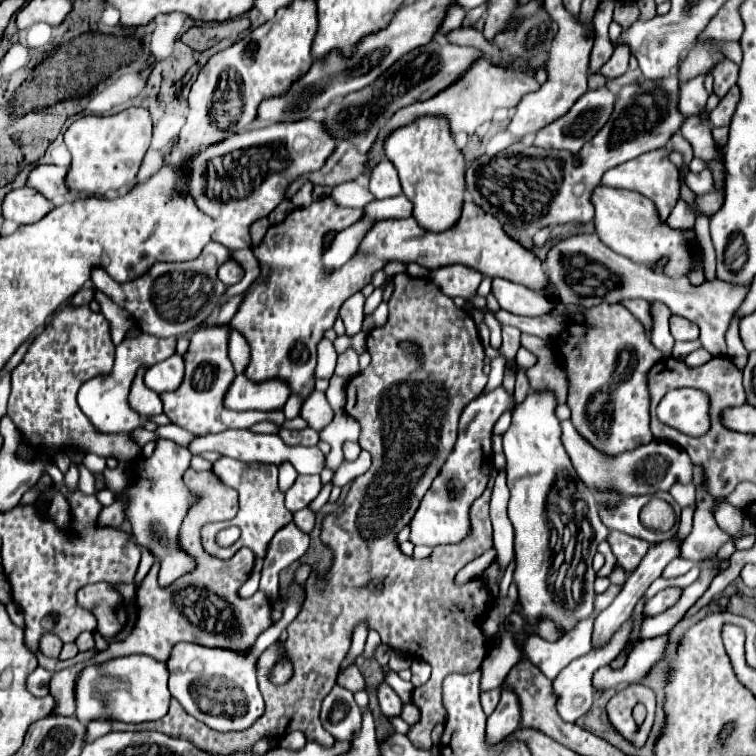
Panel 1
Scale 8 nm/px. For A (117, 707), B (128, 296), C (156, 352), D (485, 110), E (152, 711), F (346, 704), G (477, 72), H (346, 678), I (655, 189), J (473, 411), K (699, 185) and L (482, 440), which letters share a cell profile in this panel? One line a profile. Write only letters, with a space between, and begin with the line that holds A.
A E
B
C
D G
F
H
I
J L
K

